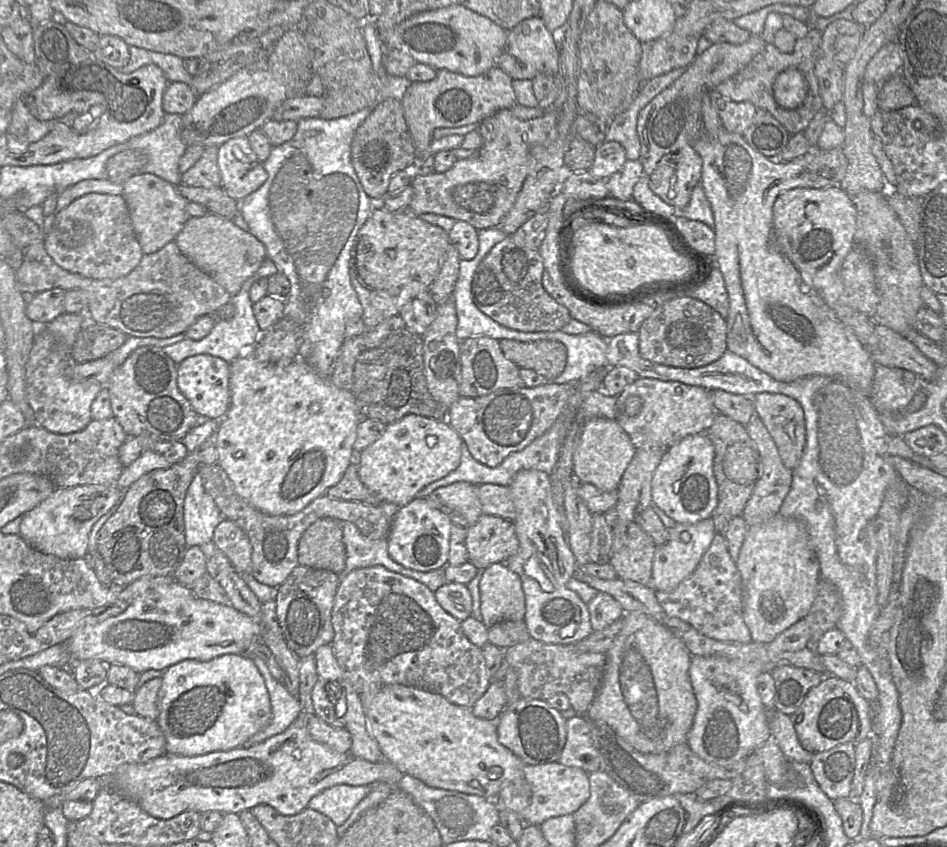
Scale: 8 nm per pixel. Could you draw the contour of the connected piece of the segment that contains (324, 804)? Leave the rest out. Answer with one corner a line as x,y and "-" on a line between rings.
334,785
315,795
308,808
329,817
338,827
351,815
355,806
371,791
372,785

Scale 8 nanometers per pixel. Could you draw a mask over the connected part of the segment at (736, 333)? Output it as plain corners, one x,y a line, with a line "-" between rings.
721,127
716,136
703,135
695,140
693,142
693,148
703,161
700,184
702,185
706,198
711,205
714,217
715,252
713,257
715,266
720,269
723,275
729,299
729,310
726,318
727,350
746,359
749,363
778,381
792,382
808,376
822,375
832,379
842,380
851,388
869,396
876,366
870,353
860,343
853,330
840,321
830,307
824,302
819,293
804,281
802,274
795,265
785,255
776,251
772,247
773,205
777,197
781,193
794,188
824,188
840,185
848,169
848,161
842,147
840,146
830,150
813,148
803,156
795,158
789,162
782,162
779,157
767,158
763,156
748,144
743,135
728,132
725,128

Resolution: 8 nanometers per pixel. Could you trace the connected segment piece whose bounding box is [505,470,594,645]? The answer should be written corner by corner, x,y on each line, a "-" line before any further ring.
522,470
508,485
515,506
513,522
519,549
505,563
518,574
525,596
525,624
531,638
547,644
575,644
592,634
588,605
567,587
577,569
576,559
561,526
551,490
550,476
539,470

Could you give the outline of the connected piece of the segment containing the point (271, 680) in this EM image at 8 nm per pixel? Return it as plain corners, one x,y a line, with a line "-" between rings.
251,656
262,678
264,679
271,702
272,716
270,724
275,735
283,733
298,717
301,712
301,704
298,697
289,693
287,688
270,673
265,662
257,657

